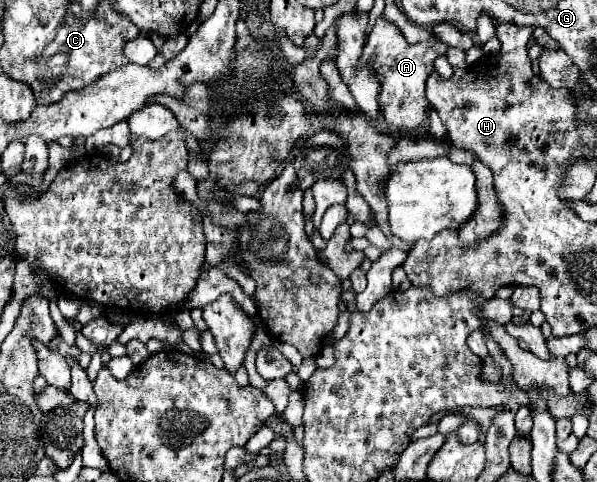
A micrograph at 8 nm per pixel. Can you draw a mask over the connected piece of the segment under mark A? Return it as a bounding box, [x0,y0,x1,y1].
[361,16,447,134]

